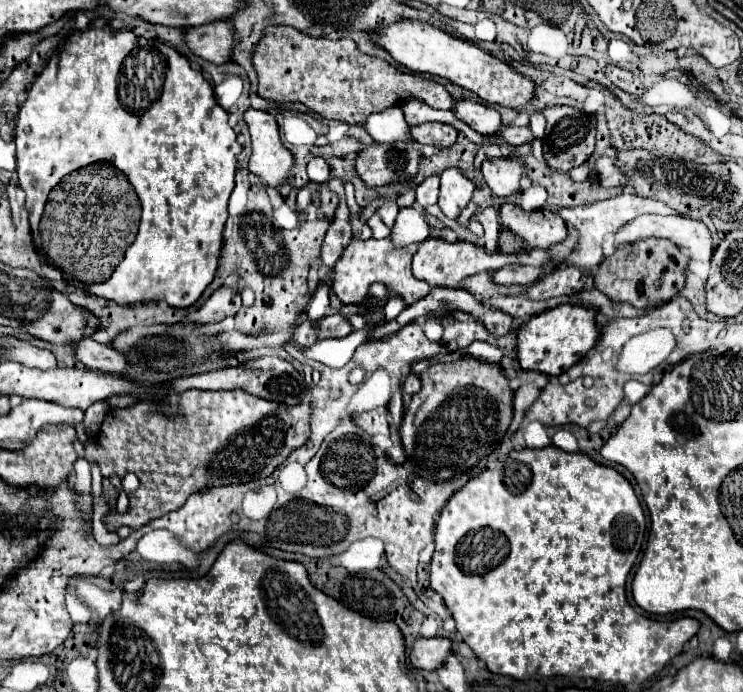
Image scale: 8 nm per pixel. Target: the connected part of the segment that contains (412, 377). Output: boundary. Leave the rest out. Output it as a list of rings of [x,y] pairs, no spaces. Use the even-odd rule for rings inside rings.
[[[408,374],[406,378],[404,378],[404,384],[402,384],[402,392],[404,394],[416,394],[420,390],[420,378],[416,376],[416,374]]]

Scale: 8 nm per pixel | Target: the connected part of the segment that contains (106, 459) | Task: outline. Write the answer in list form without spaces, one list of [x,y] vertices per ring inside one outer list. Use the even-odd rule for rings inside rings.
[[[188,390],[172,400],[178,404],[176,418],[154,412],[148,402],[138,402],[110,410],[100,434],[84,442],[82,458],[90,464],[96,462],[102,478],[112,478],[112,474],[124,478],[126,472],[134,472],[140,480],[138,490],[128,494],[128,510],[124,514],[110,510],[102,518],[108,532],[116,532],[120,526],[138,530],[150,520],[180,508],[192,492],[266,478],[310,434],[310,404],[280,410],[276,402],[240,390]]]

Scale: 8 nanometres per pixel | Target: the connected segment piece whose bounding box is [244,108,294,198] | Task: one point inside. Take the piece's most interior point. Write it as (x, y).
(269, 160)

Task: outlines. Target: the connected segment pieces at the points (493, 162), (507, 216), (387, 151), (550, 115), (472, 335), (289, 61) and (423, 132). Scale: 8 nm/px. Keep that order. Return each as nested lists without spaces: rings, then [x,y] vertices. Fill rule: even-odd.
[[[490,158],[484,160],[480,166],[480,172],[484,174],[484,182],[492,190],[494,196],[508,198],[512,194],[520,192],[520,178],[526,174],[524,166],[512,158]]]
[[[504,204],[500,208],[500,216],[504,226],[514,236],[526,242],[526,252],[534,248],[548,250],[550,246],[566,238],[564,220],[556,212],[550,212],[548,208],[540,208],[536,212],[524,212],[516,204]],[[520,216],[526,216],[526,218],[520,220]]]
[[[412,142],[400,144],[372,144],[358,152],[354,170],[368,188],[408,182],[418,172],[422,160],[420,150]]]
[[[550,106],[550,108],[544,108],[542,114],[546,118],[546,134],[542,138],[542,150],[546,156],[546,164],[558,172],[568,172],[584,164],[594,152],[596,118],[576,108],[570,108],[570,106]]]
[[[452,312],[452,314],[444,316],[442,326],[444,326],[442,342],[450,350],[466,348],[468,344],[472,344],[476,340],[488,340],[486,328],[480,322],[476,322],[470,314],[464,314],[464,312]]]
[[[268,26],[262,32],[260,44],[256,44],[256,48],[252,50],[252,62],[254,62],[254,70],[258,74],[258,96],[262,96],[264,100],[270,100],[270,102],[278,102],[278,104],[300,102],[300,104],[308,106],[314,114],[328,118],[328,120],[342,120],[348,124],[358,124],[358,122],[366,120],[366,116],[370,116],[374,112],[382,112],[384,108],[396,106],[398,102],[402,102],[406,98],[418,98],[438,110],[452,110],[452,106],[454,106],[454,98],[446,92],[446,88],[442,84],[422,78],[422,76],[416,76],[416,74],[400,72],[386,60],[362,54],[350,38],[338,38],[338,40],[312,38],[300,30],[290,28],[290,26]]]
[[[428,122],[428,124],[418,124],[418,126],[410,126],[410,136],[418,142],[418,144],[430,144],[430,146],[438,146],[438,148],[446,148],[452,146],[456,142],[458,130],[450,124],[442,124],[442,122]]]

